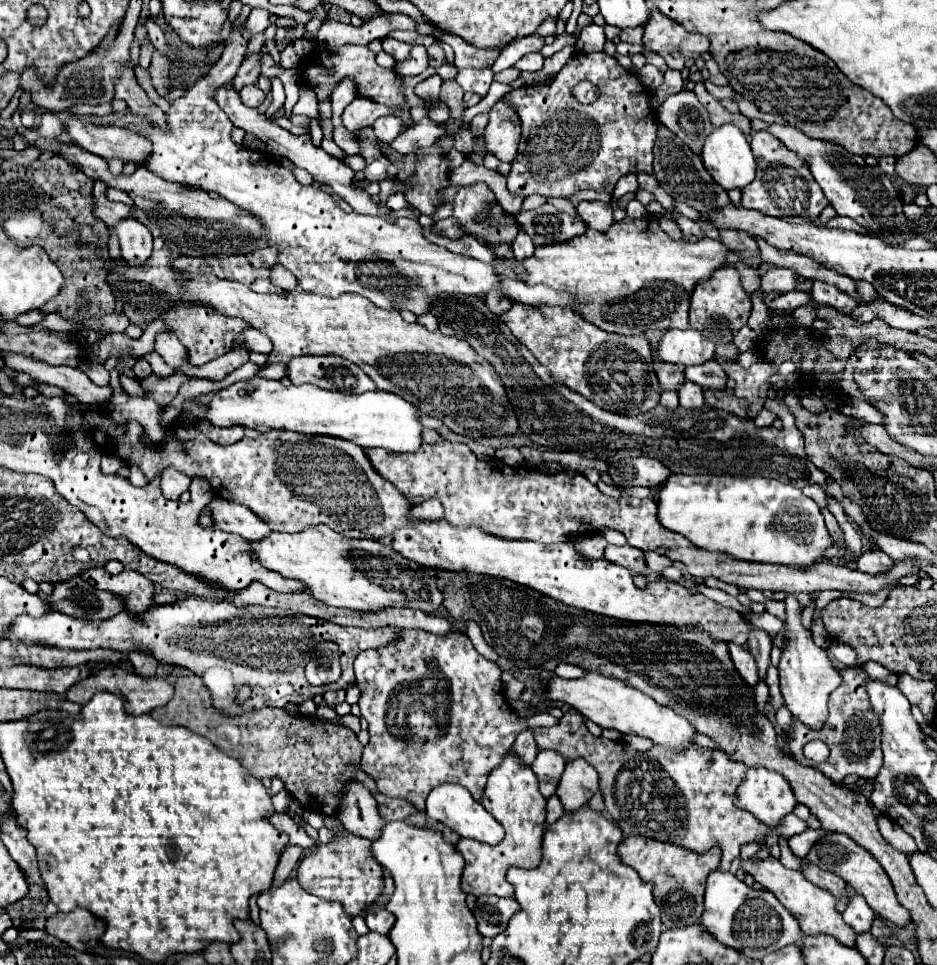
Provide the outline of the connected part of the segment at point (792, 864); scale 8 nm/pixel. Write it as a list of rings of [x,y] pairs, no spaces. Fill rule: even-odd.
[[[778,838],[778,846],[780,846],[780,862],[786,866],[786,868],[792,868],[792,870],[800,870],[800,858],[796,858],[786,842],[786,838]]]

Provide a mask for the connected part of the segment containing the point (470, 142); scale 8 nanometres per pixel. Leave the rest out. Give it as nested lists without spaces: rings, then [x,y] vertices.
[[[460,128],[460,132],[454,134],[454,148],[462,154],[470,154],[472,146],[474,146],[474,136],[470,128]]]

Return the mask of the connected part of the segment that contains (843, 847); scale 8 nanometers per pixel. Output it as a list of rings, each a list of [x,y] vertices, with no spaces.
[[[832,832],[828,838],[824,838],[824,842],[820,840],[820,842],[808,852],[808,860],[814,862],[816,866],[824,868],[824,870],[834,872],[834,874],[840,876],[844,882],[848,882],[858,894],[862,894],[862,896],[866,898],[868,906],[876,912],[876,916],[886,918],[888,922],[892,922],[892,924],[896,924],[896,926],[912,924],[912,916],[910,916],[910,912],[898,902],[888,874],[882,870],[882,866],[876,862],[876,858],[870,856],[862,846],[858,846],[850,836]]]

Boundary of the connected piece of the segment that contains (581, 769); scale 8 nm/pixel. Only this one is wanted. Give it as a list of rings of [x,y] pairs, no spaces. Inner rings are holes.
[[[584,758],[568,760],[560,786],[556,790],[556,796],[564,804],[564,810],[566,812],[578,810],[592,798],[596,790],[598,790],[598,772]]]

